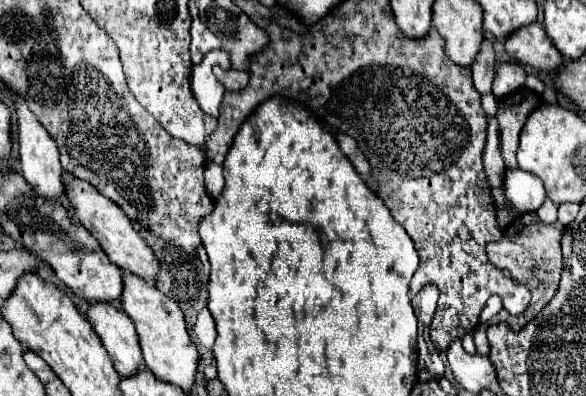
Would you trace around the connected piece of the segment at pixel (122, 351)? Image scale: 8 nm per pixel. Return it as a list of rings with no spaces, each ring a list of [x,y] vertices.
[[[91,302],[85,316],[109,352],[119,376],[135,374],[143,356],[139,354],[139,338],[131,318],[111,302]]]

